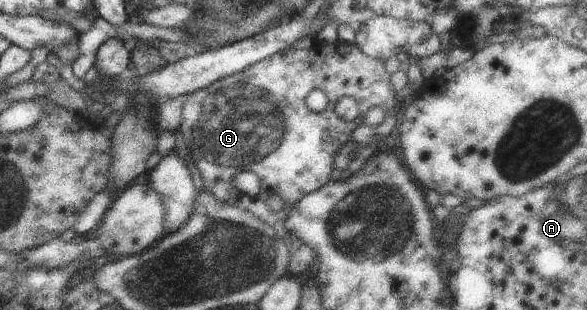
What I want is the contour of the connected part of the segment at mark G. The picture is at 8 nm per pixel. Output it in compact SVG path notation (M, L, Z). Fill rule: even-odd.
M315 41L310 48L279 51L220 78L192 92L184 102L181 136L185 138L187 160L199 185L221 202L248 210L269 223L288 246L288 274L304 280L316 258L316 252L305 241L295 238L284 227L290 210L301 197L330 181L334 155L351 139L350 134L363 123L371 108L381 106L387 115L400 113L402 104L390 78L384 60L363 54L355 43ZM318 88L325 92L328 102L325 110L315 113L305 105L305 97ZM345 95L361 102L359 114L351 122L339 117L334 109L337 100ZM242 170L255 172L260 178L257 196L243 195L235 188L233 177ZM273 194L285 200L283 210L273 212L265 204Z

